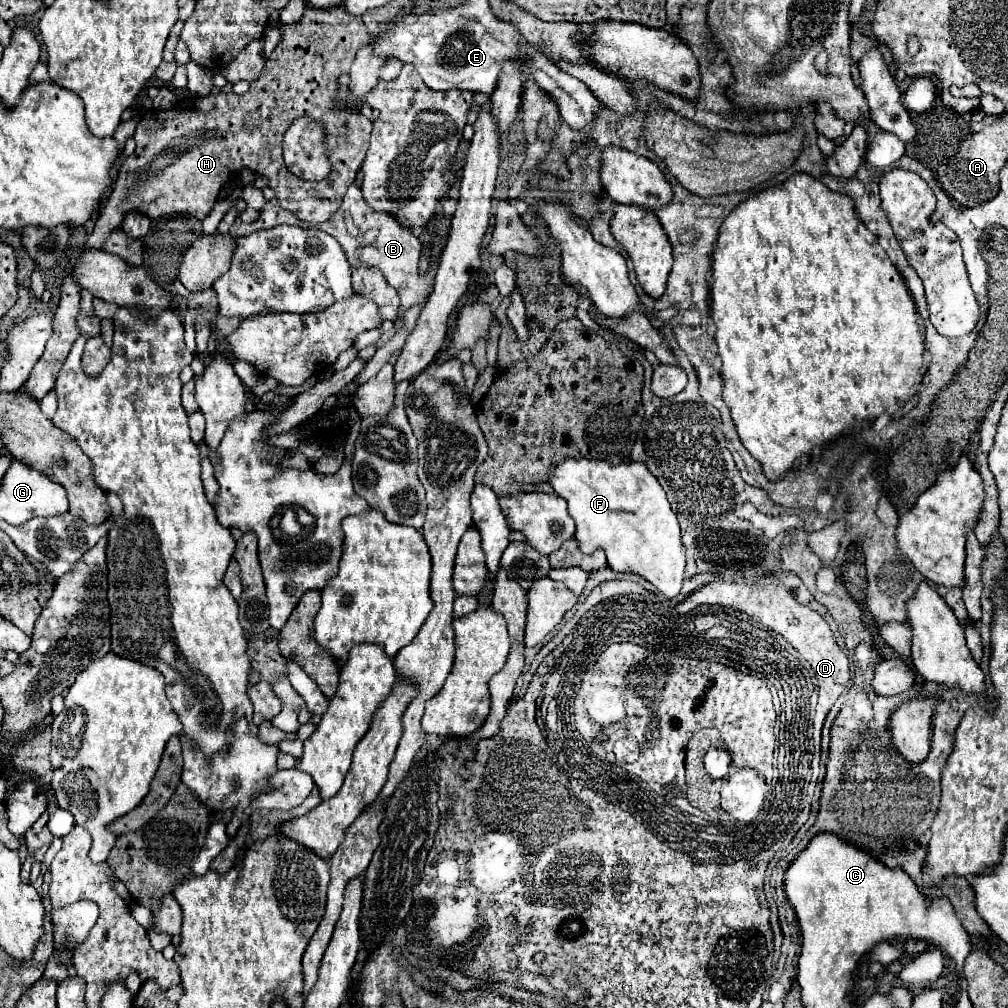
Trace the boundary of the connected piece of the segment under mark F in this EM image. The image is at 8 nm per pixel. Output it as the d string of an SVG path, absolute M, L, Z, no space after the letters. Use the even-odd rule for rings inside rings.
M566 459L562 465L556 465L556 469L552 469L550 485L560 497L568 501L570 517L576 523L574 537L586 555L602 547L606 551L608 565L614 571L630 571L644 577L666 599L674 599L680 593L684 579L684 565L686 565L686 553L680 539L680 525L676 513L672 511L666 499L662 485L642 463L622 463L612 467L604 461L594 461L594 459Z

